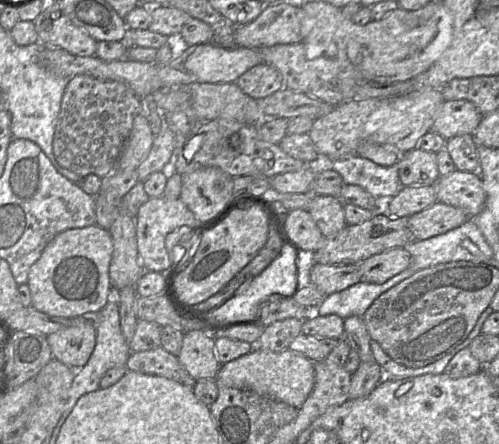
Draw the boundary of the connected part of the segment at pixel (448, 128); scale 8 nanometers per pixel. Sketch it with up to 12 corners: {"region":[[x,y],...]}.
{"region":[[468,100],[444,101],[431,131],[473,134],[483,115]]}

